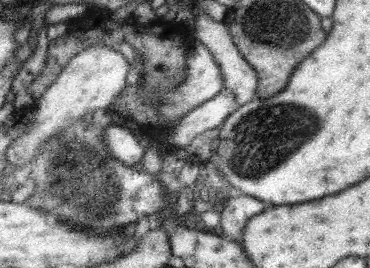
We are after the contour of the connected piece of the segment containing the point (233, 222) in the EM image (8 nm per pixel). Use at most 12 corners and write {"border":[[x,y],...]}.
{"border":[[239,194],[220,214],[223,236],[240,243],[246,222],[268,206]]}

